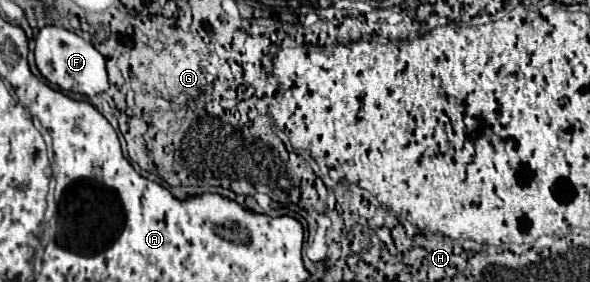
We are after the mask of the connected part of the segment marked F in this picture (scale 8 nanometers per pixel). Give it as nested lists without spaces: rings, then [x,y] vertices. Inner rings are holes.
[[[57,26],[41,28],[41,32],[35,38],[35,62],[41,76],[63,90],[93,98],[109,88],[105,58],[93,48],[91,42],[85,42],[81,36],[65,28],[57,28]]]

